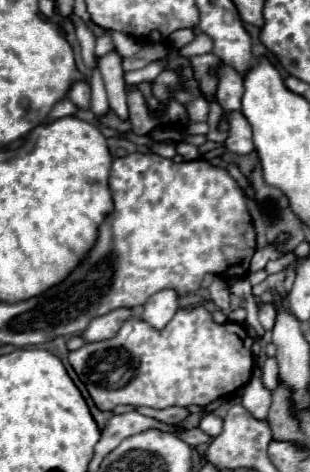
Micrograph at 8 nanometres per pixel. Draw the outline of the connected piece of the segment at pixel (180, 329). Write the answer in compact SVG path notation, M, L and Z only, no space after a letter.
M196 306L192 310L178 310L162 330L148 326L142 318L130 318L122 324L120 332L114 338L84 344L82 348L70 352L68 360L76 370L78 378L86 384L90 396L100 410L114 410L118 404L148 406L156 410L190 404L206 406L248 384L254 370L252 342L254 340L248 336L242 324L216 324L212 320L212 314L204 306Z

